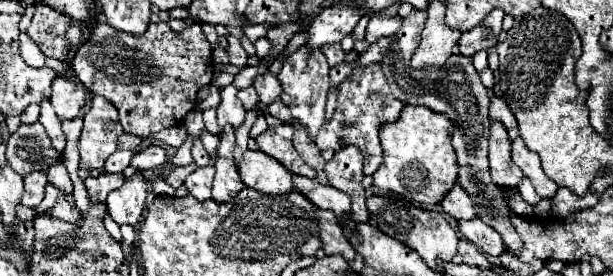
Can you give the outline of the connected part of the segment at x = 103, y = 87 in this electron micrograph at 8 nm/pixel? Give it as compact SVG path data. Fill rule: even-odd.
M100 22L72 60L72 68L80 82L92 94L106 98L118 108L124 132L142 138L150 138L164 128L180 124L184 116L196 108L198 90L212 80L210 64L212 46L204 36L202 26L192 24L182 32L174 32L166 22L150 22L148 30L138 38Z

